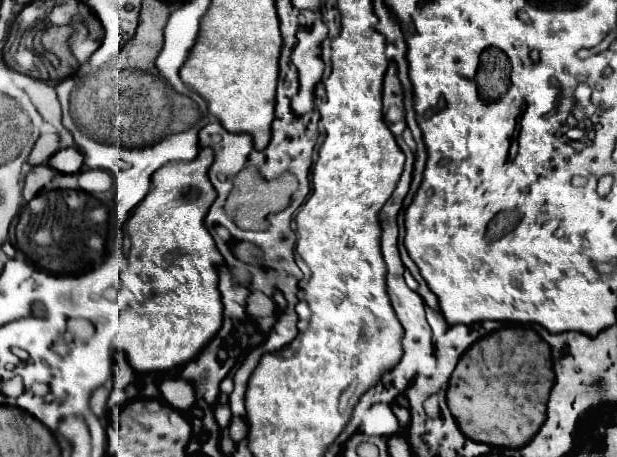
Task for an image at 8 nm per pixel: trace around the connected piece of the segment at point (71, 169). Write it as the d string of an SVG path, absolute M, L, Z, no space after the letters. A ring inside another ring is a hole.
M73 146L63 148L53 156L53 160L49 160L49 166L65 174L77 174L81 172L81 166L83 166L83 154Z

